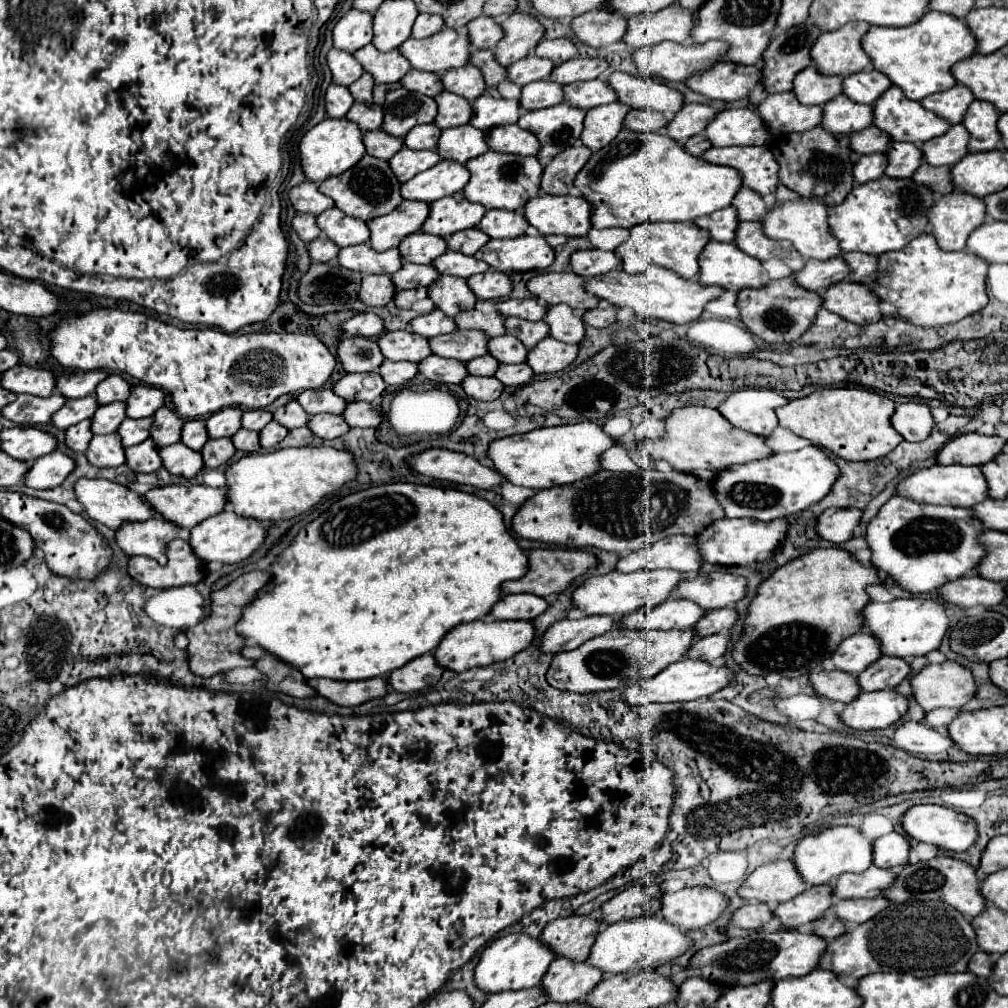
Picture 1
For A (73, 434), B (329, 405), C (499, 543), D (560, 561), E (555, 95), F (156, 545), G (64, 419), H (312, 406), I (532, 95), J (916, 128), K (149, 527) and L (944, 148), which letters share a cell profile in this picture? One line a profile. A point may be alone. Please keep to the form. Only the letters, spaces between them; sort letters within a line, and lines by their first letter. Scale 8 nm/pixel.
A
B H
C
D
E I
F K
G
J
L

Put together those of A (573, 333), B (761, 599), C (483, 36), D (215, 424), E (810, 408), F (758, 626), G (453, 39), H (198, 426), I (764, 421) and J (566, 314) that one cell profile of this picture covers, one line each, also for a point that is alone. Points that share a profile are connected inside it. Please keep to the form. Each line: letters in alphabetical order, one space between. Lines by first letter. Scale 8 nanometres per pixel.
A J
B F
C
D
E
G
H
I

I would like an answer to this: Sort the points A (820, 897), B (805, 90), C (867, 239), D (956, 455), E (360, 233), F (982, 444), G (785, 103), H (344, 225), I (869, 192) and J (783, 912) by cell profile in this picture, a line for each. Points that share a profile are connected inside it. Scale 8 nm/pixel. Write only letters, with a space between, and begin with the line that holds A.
A J
B
C I
D F
E H
G

